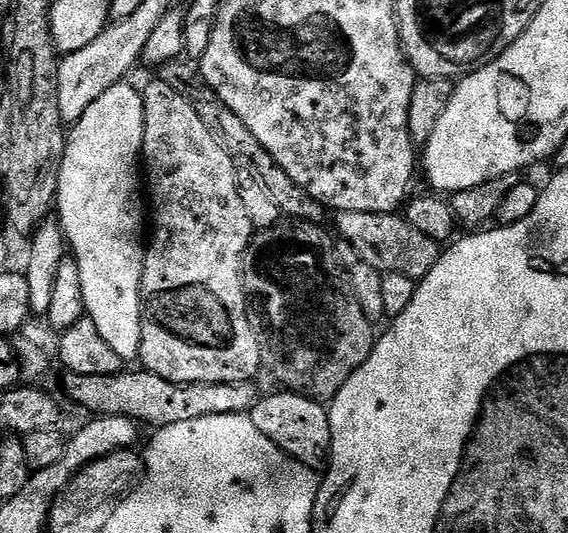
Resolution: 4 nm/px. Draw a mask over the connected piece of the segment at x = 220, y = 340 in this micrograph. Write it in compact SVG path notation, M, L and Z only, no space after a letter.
M154 81L149 83L146 87L143 87L143 94L145 97L145 128L143 129L143 167L147 172L149 170L149 177L147 173L147 195L151 200L151 242L148 244L145 253L145 272L143 273L143 281L141 287L141 298L144 306L143 321L143 341L141 345L141 352L139 356L139 363L144 370L155 373L159 377L167 377L167 381L175 381L176 383L248 383L256 380L258 377L257 370L262 370L263 367L263 343L257 340L257 331L253 328L253 323L249 320L249 303L250 300L247 298L247 279L241 276L241 270L246 270L247 267L247 256L249 253L249 245L253 242L253 236L255 234L255 228L251 217L247 217L247 209L243 207L243 197L239 197L239 181L237 180L238 164L235 162L235 156L224 143L221 142L216 131L206 123L205 119L198 113L196 105L193 104L193 100L181 90L180 87L172 87L170 83L163 83L160 81Z

